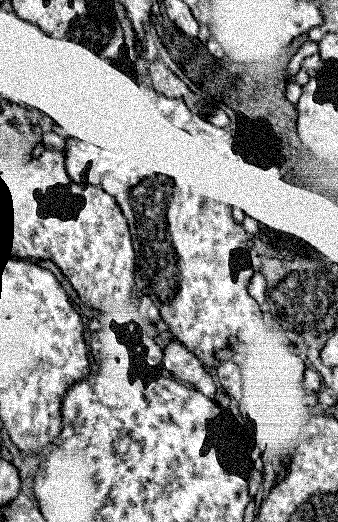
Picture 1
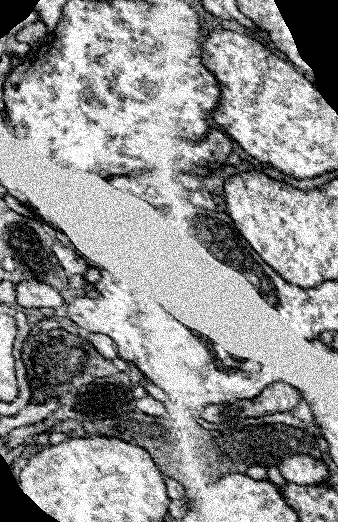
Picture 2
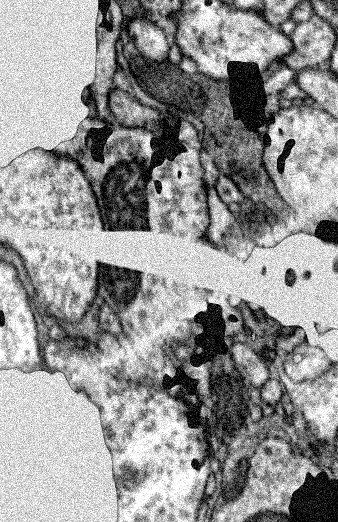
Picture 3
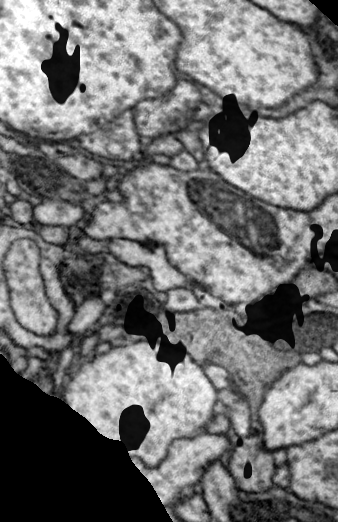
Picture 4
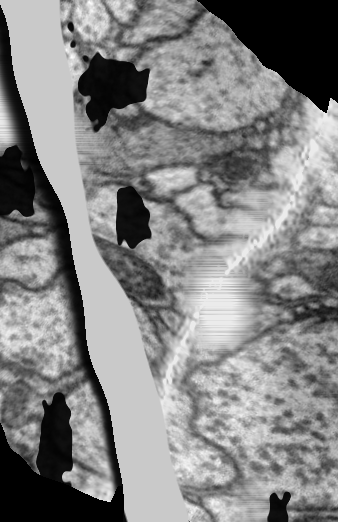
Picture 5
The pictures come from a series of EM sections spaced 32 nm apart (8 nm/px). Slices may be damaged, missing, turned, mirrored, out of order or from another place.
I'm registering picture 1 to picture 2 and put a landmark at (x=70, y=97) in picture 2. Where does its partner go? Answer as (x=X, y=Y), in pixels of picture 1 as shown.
(x=188, y=487)

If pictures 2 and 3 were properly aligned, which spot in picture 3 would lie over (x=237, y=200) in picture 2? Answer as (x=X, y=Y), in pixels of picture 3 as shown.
(x=78, y=296)

